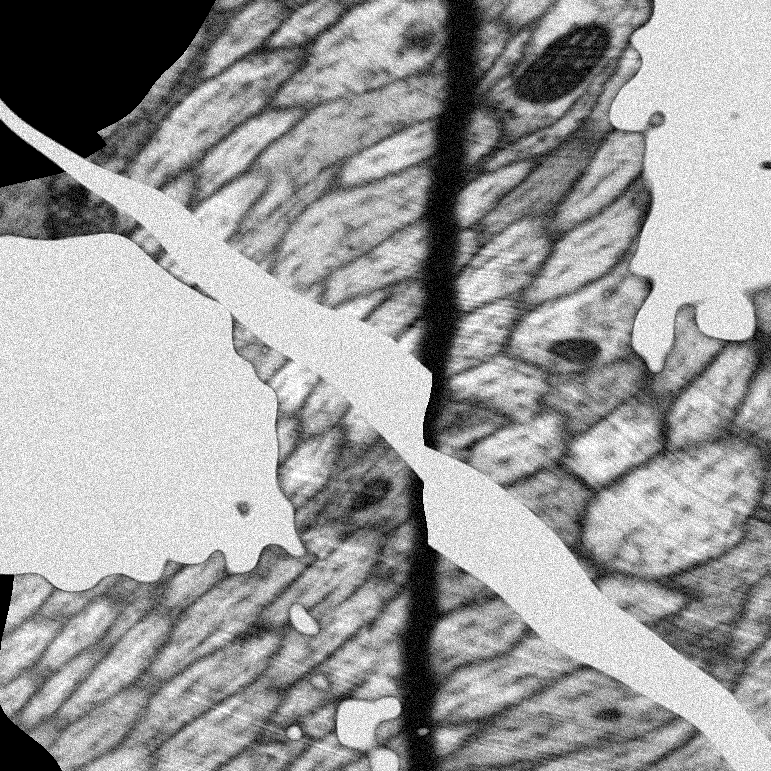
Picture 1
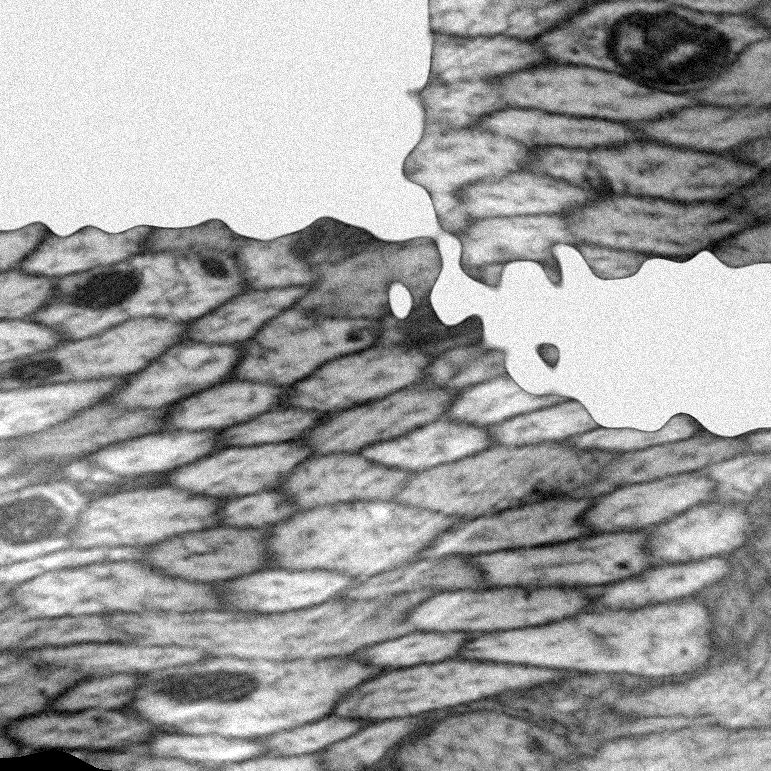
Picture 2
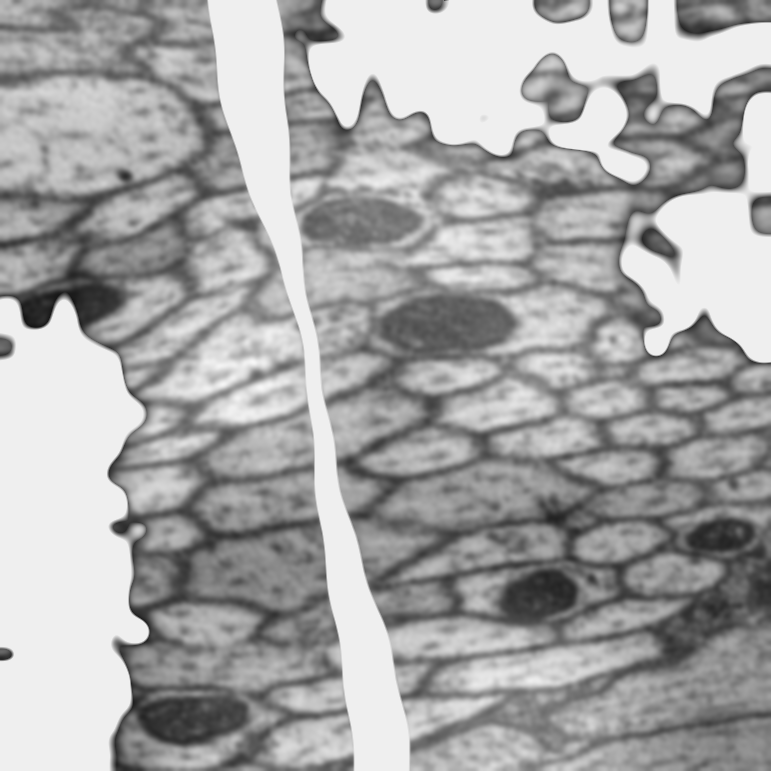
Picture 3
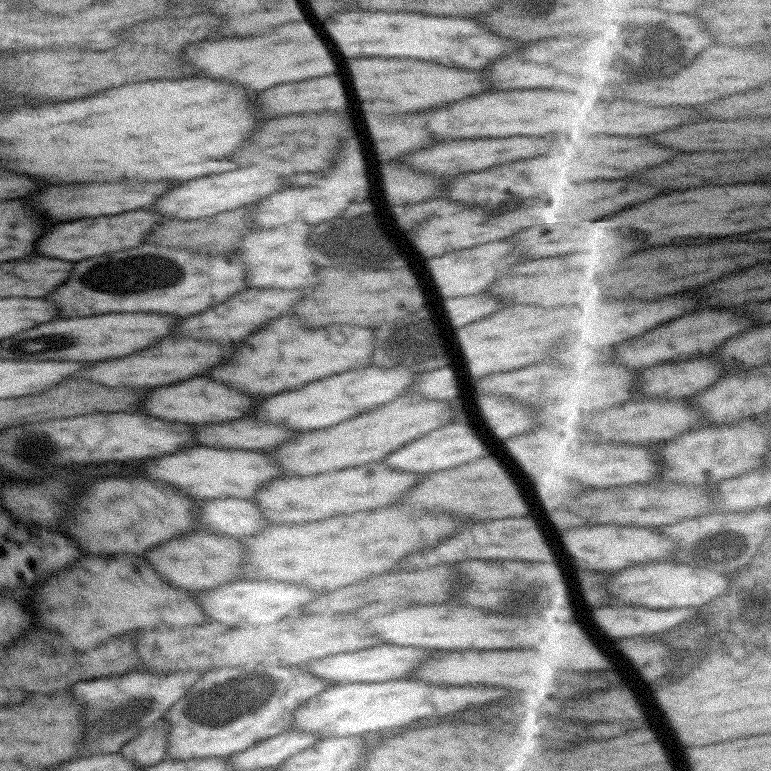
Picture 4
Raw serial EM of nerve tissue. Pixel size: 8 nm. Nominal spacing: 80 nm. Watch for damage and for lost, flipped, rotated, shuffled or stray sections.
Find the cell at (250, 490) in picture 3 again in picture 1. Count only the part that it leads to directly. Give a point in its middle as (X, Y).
(407, 250)

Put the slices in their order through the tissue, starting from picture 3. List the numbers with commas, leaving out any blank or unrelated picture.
3, 4, 2, 1

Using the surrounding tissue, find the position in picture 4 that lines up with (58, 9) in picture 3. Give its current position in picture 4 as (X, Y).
(82, 31)

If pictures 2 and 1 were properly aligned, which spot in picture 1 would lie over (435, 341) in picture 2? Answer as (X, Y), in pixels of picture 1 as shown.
(367, 438)

